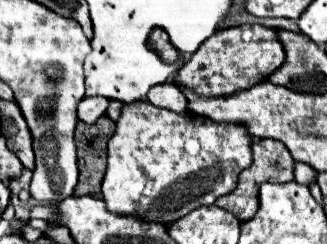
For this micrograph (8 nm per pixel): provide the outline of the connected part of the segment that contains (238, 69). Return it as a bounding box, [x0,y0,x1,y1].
[172,24,284,96]

